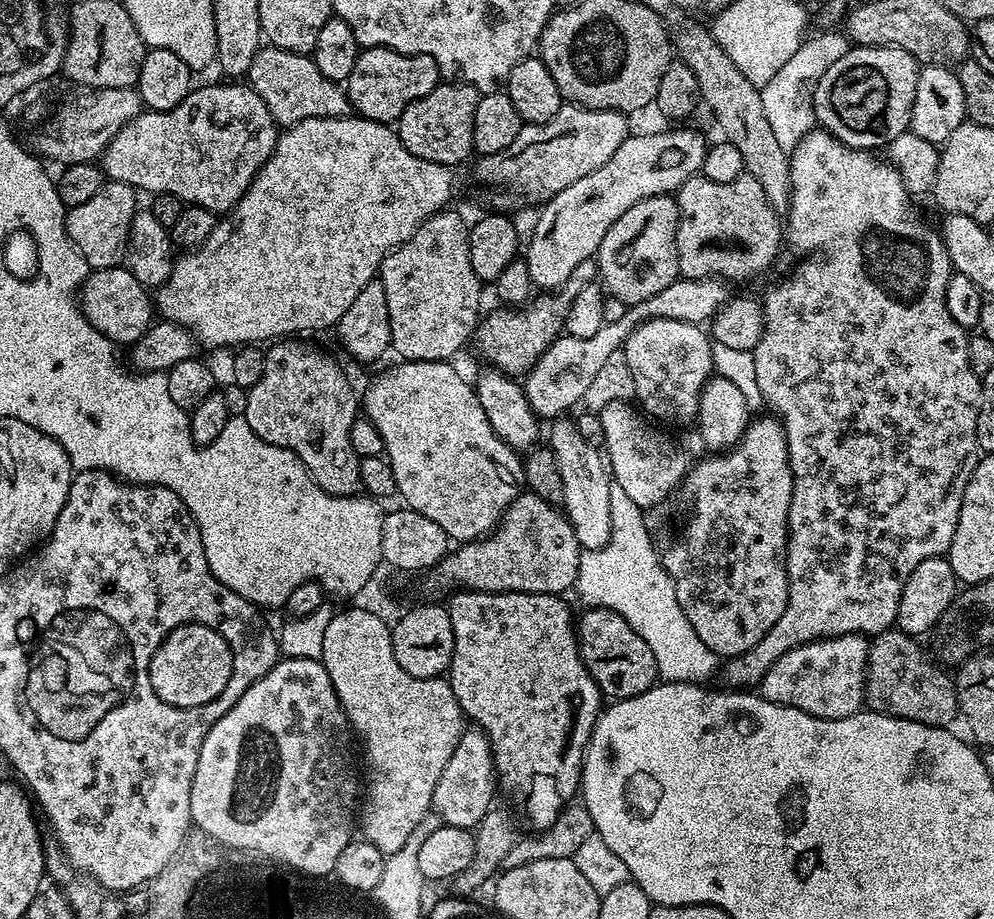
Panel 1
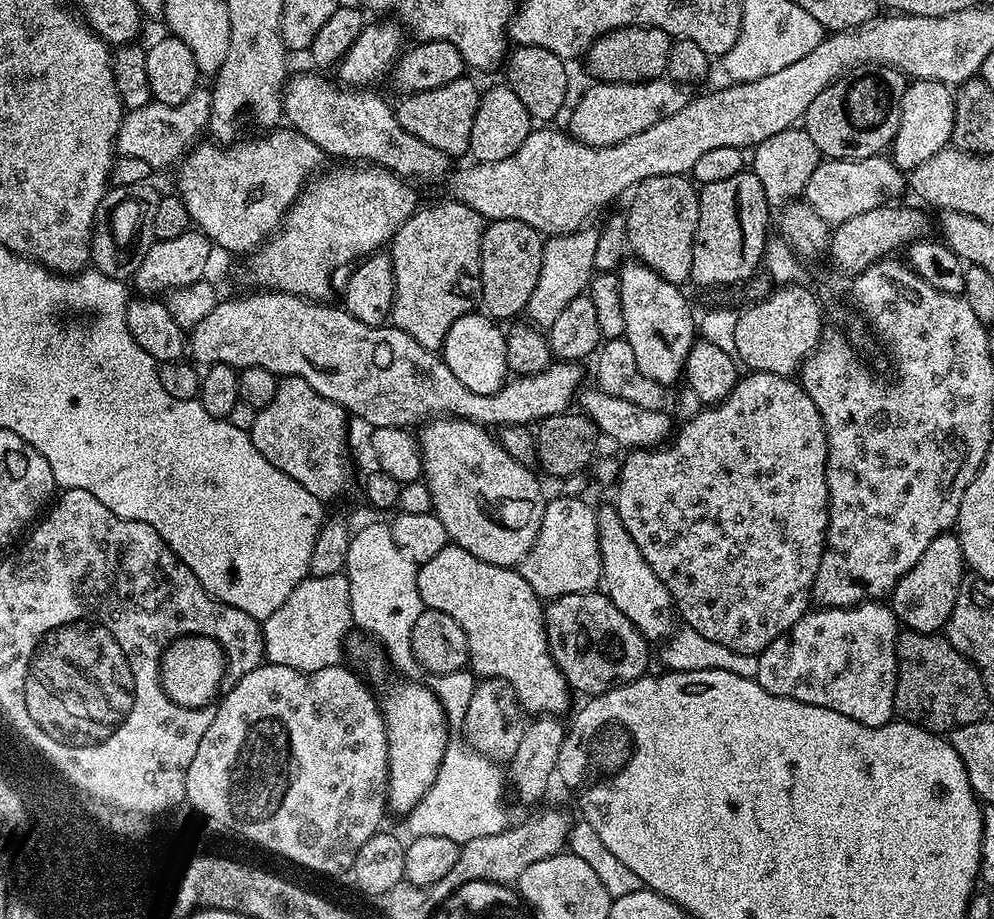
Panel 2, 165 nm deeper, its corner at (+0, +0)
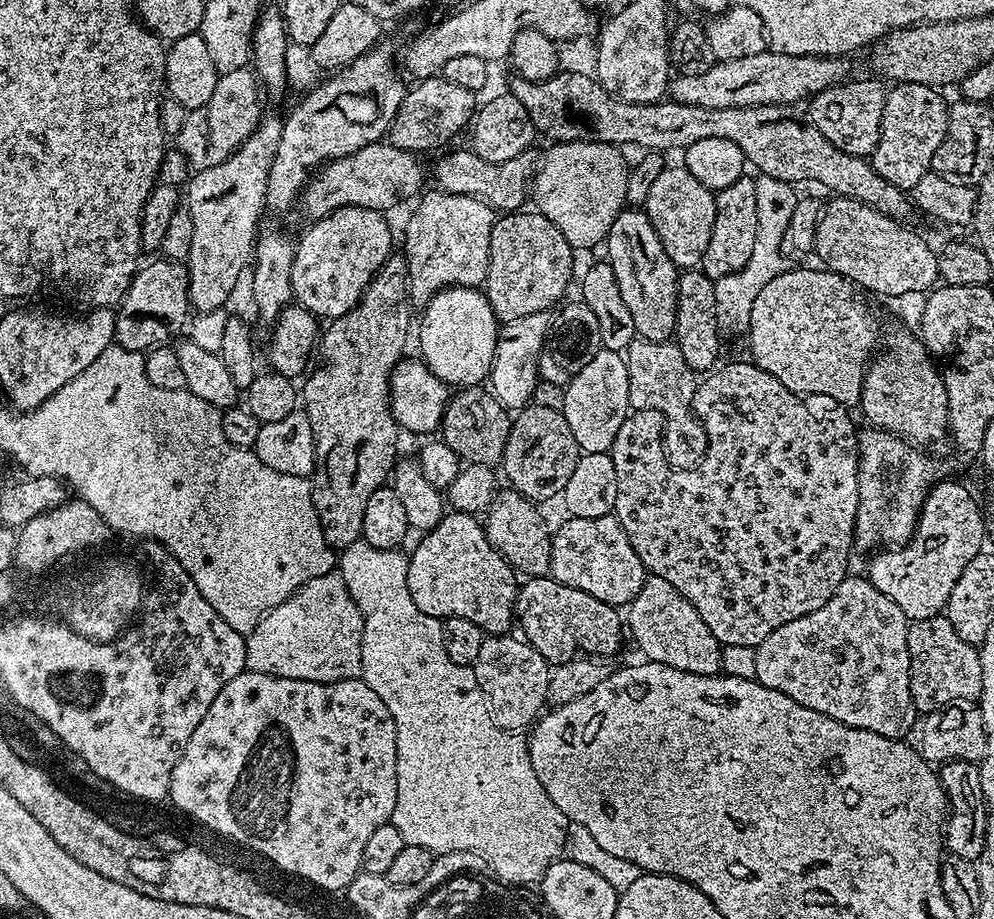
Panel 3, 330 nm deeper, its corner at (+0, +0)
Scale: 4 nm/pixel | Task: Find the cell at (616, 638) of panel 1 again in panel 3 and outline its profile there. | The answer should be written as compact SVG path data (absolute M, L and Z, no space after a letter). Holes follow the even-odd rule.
M538 576L538 577L530 578L530 579L527 579L526 581L523 581L521 583L521 586L517 589L517 593L516 593L515 617L516 617L518 626L520 624L522 628L522 630L520 630L521 635L523 636L523 639L527 640L529 644L532 644L534 646L534 650L538 650L538 654L542 654L542 658L544 660L547 660L549 665L552 665L552 666L561 664L562 662L570 662L571 660L575 660L577 659L577 657L581 655L581 653L583 653L583 655L588 658L608 658L604 656L610 655L611 652L618 651L620 648L620 643L622 643L624 640L624 636L626 640L626 632L625 632L625 629L622 627L621 613L619 616L619 614L616 612L619 612L619 611L617 611L617 609L613 607L613 605L607 604L606 602L598 602L598 598L594 598L593 596L591 596L591 594L586 594L586 590L574 590L574 586L559 586L558 588L556 581L549 578L548 576ZM556 592L560 594L560 624L536 624L536 619L538 619L539 616L544 616L544 615L552 616L555 614L556 608L554 605L548 604L548 600L554 599L556 596Z

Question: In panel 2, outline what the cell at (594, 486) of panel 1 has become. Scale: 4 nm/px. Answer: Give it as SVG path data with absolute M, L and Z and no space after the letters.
M602 506L596 508L596 521L598 522L598 550L602 558L602 570L600 578L602 581L602 591L604 595L634 622L634 626L644 635L645 640L655 642L663 636L671 637L672 616L674 620L674 605L666 586L650 570L646 558L642 558L642 550L634 543L634 538L630 538L630 533L626 526L622 526L622 518L618 518L615 507Z

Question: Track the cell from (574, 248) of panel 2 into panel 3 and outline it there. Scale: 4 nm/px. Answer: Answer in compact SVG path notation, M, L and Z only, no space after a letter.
M551 311L538 314L526 314L526 318L514 318L514 322L503 322L499 325L494 346L494 362L488 371L487 387L493 398L503 408L519 410L529 403L534 394L534 386L540 380L538 358L542 346L552 329Z

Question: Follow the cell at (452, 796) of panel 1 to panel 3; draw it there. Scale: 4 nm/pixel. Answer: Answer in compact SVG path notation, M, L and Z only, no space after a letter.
M485 635L482 651L471 667L478 678L482 698L490 710L490 718L494 718L494 722L498 722L502 730L520 734L535 724L545 711L550 665L527 640L519 635L512 635Z

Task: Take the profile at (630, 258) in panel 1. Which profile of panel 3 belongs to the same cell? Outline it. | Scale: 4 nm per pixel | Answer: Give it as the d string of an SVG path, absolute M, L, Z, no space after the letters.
M665 166L654 179L642 208L648 213L670 262L674 262L678 270L699 269L706 246L710 246L710 230L714 230L716 198L712 189L702 186L702 182L698 182L698 178L694 178L694 174L687 172L683 166Z

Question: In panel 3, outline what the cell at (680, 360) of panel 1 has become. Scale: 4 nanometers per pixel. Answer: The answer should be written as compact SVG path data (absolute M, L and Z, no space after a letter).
M625 210L619 212L608 231L606 263L614 270L618 278L618 290L622 290L622 299L634 318L637 337L645 340L672 340L676 330L676 281L678 269L666 254L648 213L643 210Z

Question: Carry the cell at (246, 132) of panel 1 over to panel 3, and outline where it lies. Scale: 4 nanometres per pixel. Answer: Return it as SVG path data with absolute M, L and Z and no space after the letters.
M387 142L362 146L362 150L346 158L329 160L323 165L304 185L298 208L312 222L346 206L362 206L366 210L387 213L388 208L398 207L403 200L411 201L421 195L425 185L423 186L424 168L420 165L420 160L417 153L396 148Z

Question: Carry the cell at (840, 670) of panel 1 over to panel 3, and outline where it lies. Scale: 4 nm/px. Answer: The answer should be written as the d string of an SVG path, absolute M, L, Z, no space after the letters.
M849 574L838 590L834 590L826 606L818 606L814 614L794 618L794 622L786 622L786 626L778 626L770 638L756 645L755 680L846 726L870 730L874 734L882 734L882 738L899 740L909 735L907 732L911 730L912 723L914 728L918 720L918 713L910 698L909 623L902 610L898 610L898 606L894 606L894 602L890 602L882 590L878 590L863 575Z

